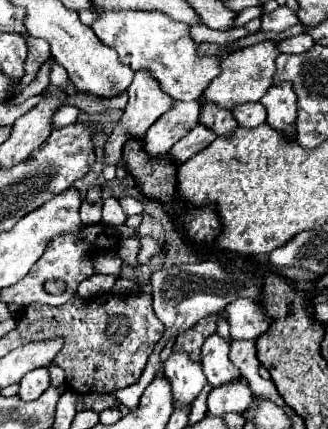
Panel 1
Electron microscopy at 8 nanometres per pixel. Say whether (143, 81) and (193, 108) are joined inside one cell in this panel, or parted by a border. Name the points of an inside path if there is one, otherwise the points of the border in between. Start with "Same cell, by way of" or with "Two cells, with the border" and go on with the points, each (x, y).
Two cells, with the border (144, 137), (148, 128), (172, 107), (173, 100)

